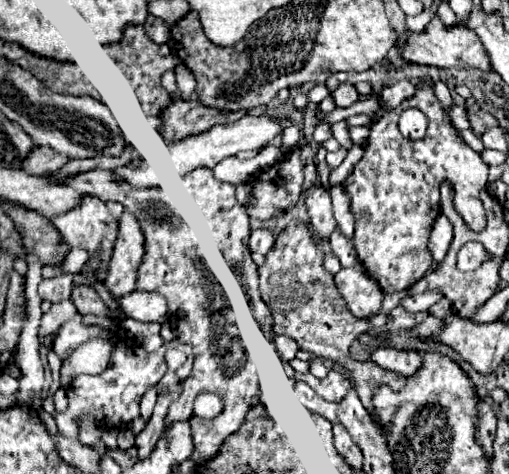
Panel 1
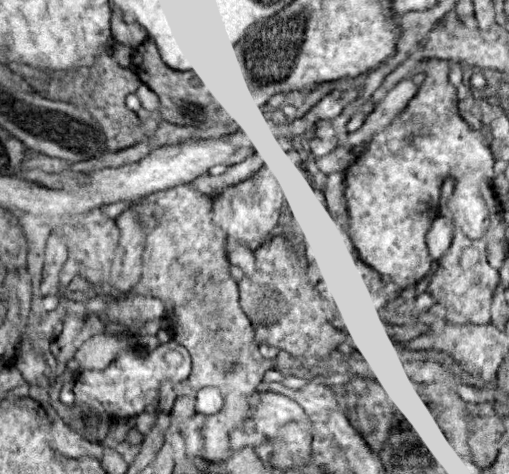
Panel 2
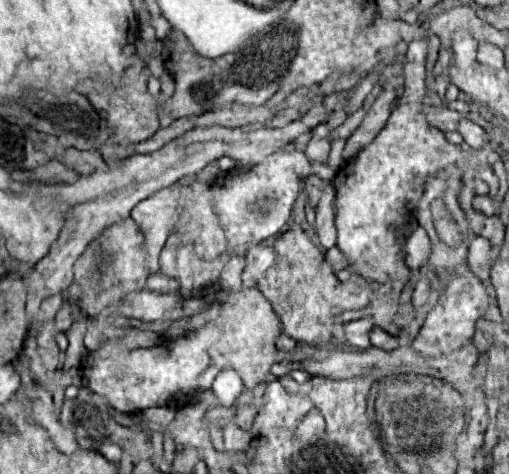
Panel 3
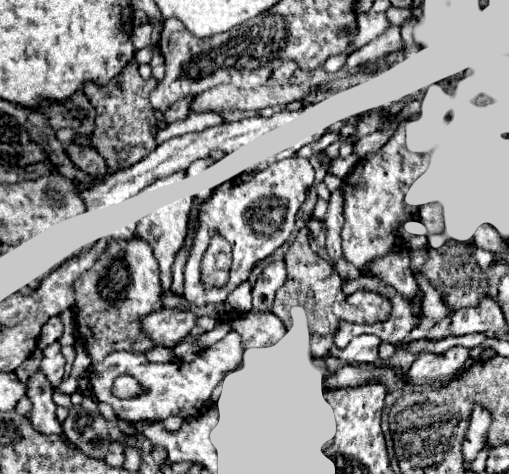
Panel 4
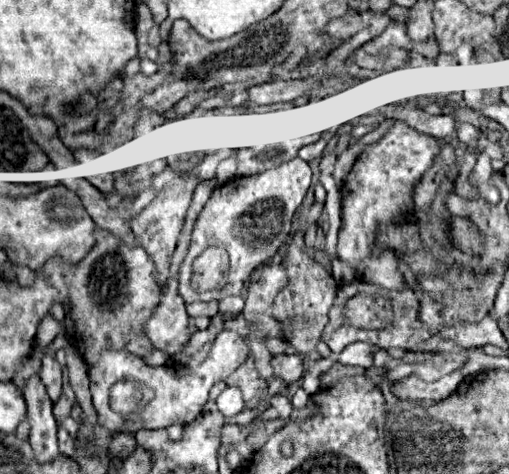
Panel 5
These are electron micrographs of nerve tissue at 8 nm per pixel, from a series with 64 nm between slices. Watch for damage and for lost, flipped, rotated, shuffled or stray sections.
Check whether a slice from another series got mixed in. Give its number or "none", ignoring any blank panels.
none

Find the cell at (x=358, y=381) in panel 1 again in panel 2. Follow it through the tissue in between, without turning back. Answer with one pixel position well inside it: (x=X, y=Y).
(x=370, y=406)

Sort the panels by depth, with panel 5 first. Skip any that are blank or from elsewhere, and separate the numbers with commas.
5, 4, 3, 2, 1

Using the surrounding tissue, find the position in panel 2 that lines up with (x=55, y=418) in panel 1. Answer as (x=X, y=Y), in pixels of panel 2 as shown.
(x=61, y=414)

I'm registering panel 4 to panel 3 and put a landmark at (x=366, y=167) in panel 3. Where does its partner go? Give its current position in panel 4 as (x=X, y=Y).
(x=371, y=176)

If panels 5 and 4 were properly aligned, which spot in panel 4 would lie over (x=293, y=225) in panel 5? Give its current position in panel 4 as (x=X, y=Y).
(x=296, y=223)

